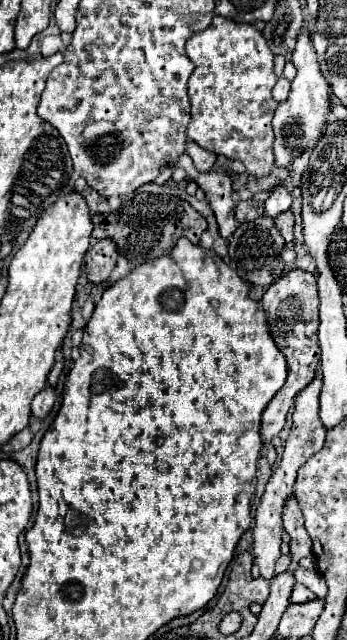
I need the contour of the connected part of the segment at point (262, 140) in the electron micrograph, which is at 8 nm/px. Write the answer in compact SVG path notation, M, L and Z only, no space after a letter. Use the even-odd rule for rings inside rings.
M215 16L207 30L187 40L185 50L195 64L189 78L191 124L187 138L209 152L243 162L255 178L267 176L273 168L271 118L277 102L271 90L277 76L273 74L273 52L263 34L253 24L237 24L225 16Z

